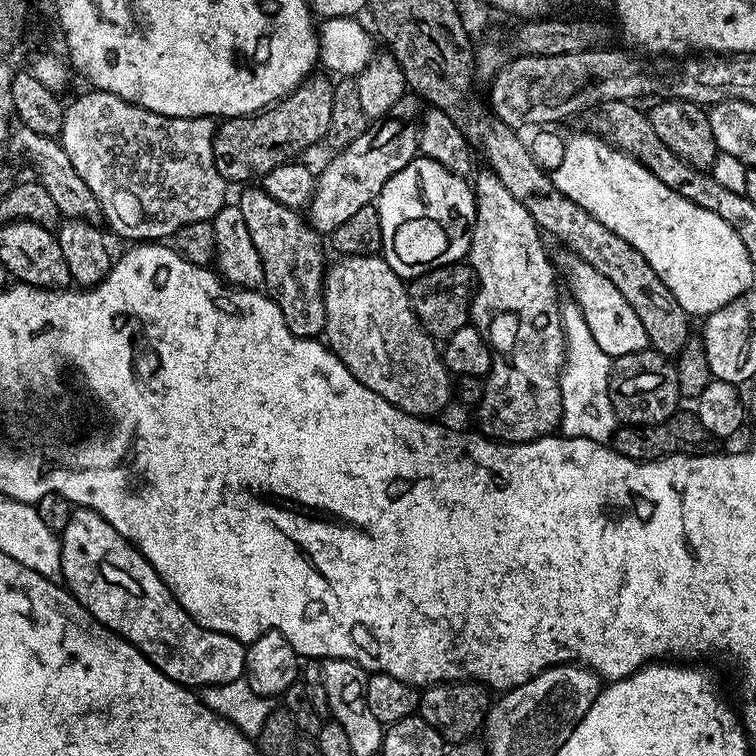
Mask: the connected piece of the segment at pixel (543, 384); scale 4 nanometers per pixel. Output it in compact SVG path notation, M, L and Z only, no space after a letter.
M491 170L477 171L474 176L474 195L476 198L476 223L472 225L472 241L468 247L467 263L471 264L476 277L476 287L472 294L472 311L470 320L488 337L488 344L492 348L492 368L488 371L484 381L484 397L480 404L474 408L476 420L480 423L479 431L489 440L501 444L529 444L532 440L539 440L541 436L555 433L560 427L560 415L562 414L562 398L560 397L560 371L564 369L564 327L560 324L561 301L556 300L556 272L544 253L544 244L540 241L541 229L537 228L530 210L502 186L502 182Z

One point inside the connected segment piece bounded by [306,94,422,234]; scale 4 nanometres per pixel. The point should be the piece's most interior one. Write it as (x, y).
(354, 178)

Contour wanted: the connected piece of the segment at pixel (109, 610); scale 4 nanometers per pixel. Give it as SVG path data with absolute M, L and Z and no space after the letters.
M77 507L60 537L60 574L69 592L92 617L129 640L166 678L193 690L244 676L246 645L230 634L201 626L174 598L148 559L102 514Z

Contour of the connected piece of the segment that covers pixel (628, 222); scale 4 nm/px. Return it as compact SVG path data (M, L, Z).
M583 130L577 136L567 137L564 146L562 162L551 173L554 186L570 202L582 206L602 226L614 230L618 238L630 242L646 262L662 278L664 285L678 298L678 306L686 310L689 317L703 318L709 316L714 310L722 310L734 298L738 298L743 292L749 291L752 284L752 268L754 261L750 254L746 254L746 246L742 246L742 238L738 238L736 231L730 227L718 214L682 198L670 186L662 186L646 166L642 166L634 158L630 158L622 150L618 150L606 140L591 131Z

